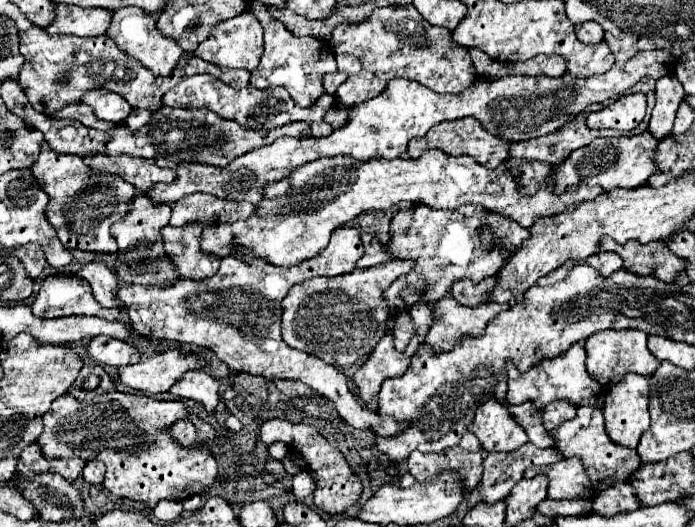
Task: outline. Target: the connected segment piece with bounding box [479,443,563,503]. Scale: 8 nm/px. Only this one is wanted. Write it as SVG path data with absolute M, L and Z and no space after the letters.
M525 443L523 449L515 453L489 453L483 461L483 479L479 485L481 501L501 501L505 499L517 481L523 479L527 467L533 465L551 465L563 457L555 453L553 447L539 449L531 443Z

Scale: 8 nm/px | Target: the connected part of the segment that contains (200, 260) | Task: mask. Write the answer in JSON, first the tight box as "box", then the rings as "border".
{"box":[161,225,221,281],"border":[[[167,225],[161,231],[165,255],[173,261],[179,279],[201,281],[215,275],[221,265],[217,257],[207,257],[207,253],[199,249],[203,227],[205,225],[185,225],[183,229],[177,229]]]}

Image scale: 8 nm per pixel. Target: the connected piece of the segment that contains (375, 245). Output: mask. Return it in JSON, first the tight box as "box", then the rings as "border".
{"box":[357,233,395,269],"border":[[[363,233],[361,239],[363,239],[363,243],[365,243],[365,255],[357,261],[357,267],[359,267],[359,269],[367,269],[367,267],[373,267],[373,265],[387,263],[387,261],[395,259],[389,251],[385,251],[383,243],[381,243],[377,237],[373,237],[373,235],[369,235],[369,233]]]}

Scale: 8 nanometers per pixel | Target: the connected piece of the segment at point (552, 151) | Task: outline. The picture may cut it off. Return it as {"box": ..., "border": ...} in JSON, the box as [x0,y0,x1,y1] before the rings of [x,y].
{"box":[509,99,621,165],"border":[[[611,99],[609,101],[605,101],[599,104],[591,105],[591,110],[585,111],[579,115],[579,117],[575,117],[573,121],[569,121],[563,129],[559,129],[559,131],[555,131],[553,135],[547,135],[547,137],[539,137],[539,139],[531,139],[531,141],[523,141],[523,143],[511,143],[511,147],[509,147],[509,157],[515,157],[515,159],[537,159],[537,161],[545,161],[545,163],[551,163],[551,165],[559,165],[559,163],[563,163],[569,155],[571,155],[571,151],[575,151],[575,149],[581,149],[581,147],[585,147],[585,145],[589,145],[593,139],[597,139],[597,137],[619,137],[621,136],[621,132],[619,131],[610,131],[609,129],[602,129],[595,131],[595,129],[589,129],[587,127],[587,113],[594,112],[600,110],[602,107],[609,105],[612,102]]]}

